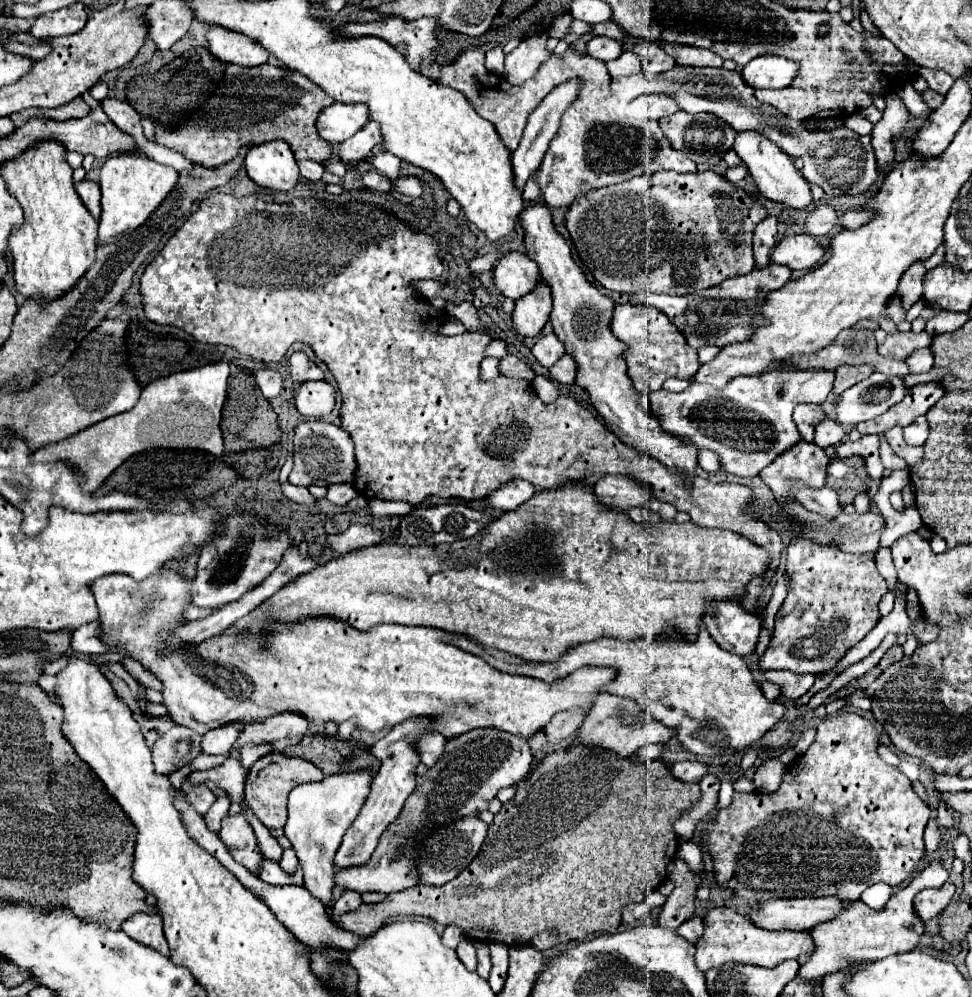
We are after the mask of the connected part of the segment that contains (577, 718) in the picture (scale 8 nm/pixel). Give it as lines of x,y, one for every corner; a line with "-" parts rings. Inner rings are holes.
572,708
566,712
558,712
544,730
548,742
554,744
554,742
560,742
562,738
574,734
582,726
586,714
588,714
586,708

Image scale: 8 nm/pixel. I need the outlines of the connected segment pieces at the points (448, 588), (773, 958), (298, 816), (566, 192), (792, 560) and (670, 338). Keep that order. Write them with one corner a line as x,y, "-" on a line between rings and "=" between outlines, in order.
564,480
564,484
560,484
554,490
542,490
536,492
528,502
524,502
518,510
512,512
504,512
498,520
492,520
492,524
488,524
482,532
478,532
476,536
468,538
468,540
460,540
454,544
440,544
440,546
406,546
406,544
374,544
368,548
360,548
360,550
352,550
348,554
340,554
332,560
328,560
326,564
320,564
318,568
314,568
308,574
302,574
298,580
290,582
288,586
284,586
280,592
276,592
266,604
262,604
260,608
256,608
254,612
250,612
248,616
240,618
236,624
232,624
228,630
224,632
242,632
242,630
252,630
258,632
266,620
282,620
282,622
296,622
300,618
306,616
332,616
338,620
344,620
348,624
352,624
358,630
368,630
374,624
404,624
404,626
430,626
430,628
440,628
452,634
464,634
470,636
472,640
476,640
482,646
490,646
502,652
508,652
512,656
524,658
526,662
538,662
538,660
554,660
558,658
562,652
566,652
570,646
582,644
582,642
590,642
596,640
600,636
610,636
610,638
620,638
620,640
634,640
634,638
656,638
662,632
664,624
672,624
676,626
680,632
684,632
688,638
694,638
698,626
700,626
700,618
704,614
704,602
708,598
712,600
732,600
738,596
738,592
742,592
744,584
752,578
752,576
760,576
764,574
768,568
768,554
758,548
756,544
752,544
748,538
728,532
728,530
708,530
708,528
700,528
692,522
686,524
678,524
678,522
658,522
658,524
636,524
632,520
628,520
626,512
620,512
618,508
608,508
604,504
598,502
594,488
590,484
586,484
584,480
=
714,908
704,916
704,934
694,944
694,948
698,970
708,972
710,968
722,968
724,964
776,966
788,958
798,958
800,954
814,950
814,944
808,932
756,928
756,924
748,920
748,916
736,914
730,908
=
356,770
356,772
342,772
326,776
320,782
310,782
296,786
288,798
288,822
284,826
284,836
290,840
292,848
300,856
300,864
304,870
304,888
308,888
316,898
324,904
332,898
334,888
334,860
336,848
348,826
358,816
360,808
366,802
370,792
374,774
370,770
=
568,46
562,56
552,54
540,66
534,78
519,86
512,86
504,82
502,76
488,72
484,68
484,52
478,48
466,50
456,62
444,66
438,82
444,82
464,92
468,100
472,100
476,112
480,112
480,116
496,126
502,142
510,150
516,150
523,135
524,124
532,110
560,82
566,82
570,78
584,80
582,92
578,100
564,112
560,120
560,130
552,138
538,172
542,200
550,208
568,208
576,198
586,196
590,190
618,184
634,176
644,176
658,170
696,172
696,164
692,160
686,160
686,156
680,156
680,152
676,152
668,144
668,138
662,136
656,120
636,120
632,124
618,122
616,102
610,94
610,74
606,70
606,64
588,54
580,54
572,46
=
794,534
788,546
786,558
786,572
790,574
790,592
776,614
774,636
766,652
758,658
758,666
762,672
766,670
792,670
792,672
808,672
808,674
822,674
830,672
834,664
852,648
856,646
880,620
878,602
882,594
888,590
886,580
878,574
874,556
856,556
840,552
834,542
818,544
812,538
=
616,304
610,330
628,346
624,362
628,366
630,380
644,380
648,390
658,390
666,378
688,380
700,366
696,350
686,344
682,332
656,308
644,304

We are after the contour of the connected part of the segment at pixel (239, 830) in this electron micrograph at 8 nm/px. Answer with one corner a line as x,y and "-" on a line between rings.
240,814
226,816
222,820
222,830
218,832
218,836
226,844
228,852
232,854
232,858
238,864
242,864
246,870
250,870
254,876
260,874
264,862
270,862
260,852
260,846
256,842
254,830
244,820
244,816
240,816

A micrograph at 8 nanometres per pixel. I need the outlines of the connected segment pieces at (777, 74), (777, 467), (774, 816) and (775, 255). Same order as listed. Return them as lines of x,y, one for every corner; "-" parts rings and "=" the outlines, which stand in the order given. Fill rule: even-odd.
758,56
742,68
742,78
752,88
786,88
796,78
796,64
782,56
=
800,440
792,452
784,452
784,456
778,456
768,468
764,468
760,478
772,488
776,502
786,508
790,504
798,504
792,494
792,482
796,480
818,490
826,486
826,468
826,452
816,444
=
842,710
838,716
832,718
824,718
818,724
818,736
814,740
814,744
806,750
806,754
802,758
796,758
786,774
782,776
782,784
776,792
772,794
764,794
764,792
748,792
748,794
734,794
732,802
728,808
722,808
716,812
716,816
712,820
704,822
704,828
700,832
700,842
706,850
706,854
712,858
714,862
714,876
718,886
730,888
736,896
740,896
742,900
746,900
748,904
762,904
766,900
774,900
774,898
804,898
804,896
826,896
826,894
836,894
844,900
858,900
860,894
876,884
876,882
884,882
888,886
898,886
900,882
908,880
914,876
914,872
918,870
920,862
926,856
926,846
924,846
924,826
926,820
930,816
930,808
916,796
916,792
912,790
912,782
894,766
888,766
880,756
878,756
878,746
880,746
880,732
876,730
876,726
854,714
854,712
846,712
-
770,858
776,858
776,874
774,870
768,870
766,862
772,862
=
794,234
782,238
774,248
770,260
774,264
788,266
790,270
810,270
824,256
822,246
810,234

